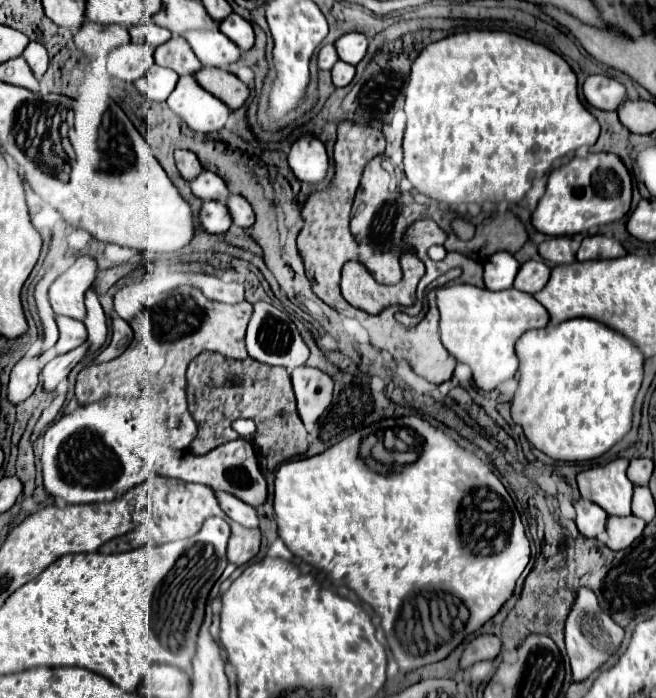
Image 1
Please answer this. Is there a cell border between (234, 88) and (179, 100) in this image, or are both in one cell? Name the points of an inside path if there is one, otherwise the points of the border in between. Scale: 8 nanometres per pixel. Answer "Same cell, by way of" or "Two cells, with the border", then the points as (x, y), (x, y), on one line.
Two cells, with the border (193, 75), (193, 78), (197, 81), (197, 84), (201, 85), (201, 88), (213, 93), (213, 96), (224, 102), (226, 107), (229, 107), (232, 111)

